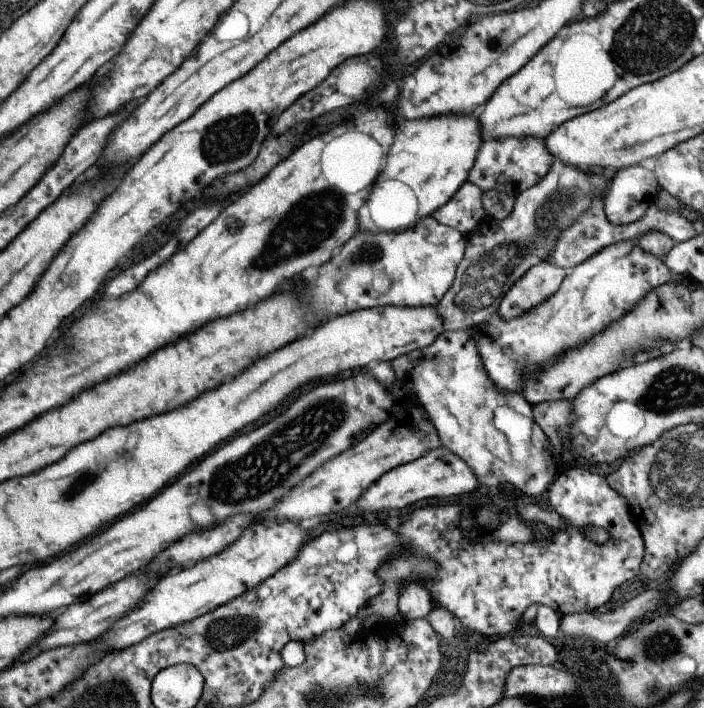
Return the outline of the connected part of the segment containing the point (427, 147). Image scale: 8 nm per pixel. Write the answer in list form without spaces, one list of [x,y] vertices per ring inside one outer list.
[[[433,116],[431,120],[393,120],[395,136],[391,148],[387,150],[387,158],[383,170],[379,172],[373,188],[368,189],[367,200],[357,210],[357,230],[361,232],[398,232],[411,228],[417,219],[429,216],[439,206],[457,192],[467,181],[469,169],[482,143],[477,120],[471,116]]]

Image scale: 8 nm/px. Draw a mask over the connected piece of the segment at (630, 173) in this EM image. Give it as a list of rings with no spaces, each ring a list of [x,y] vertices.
[[[631,165],[610,174],[611,184],[602,198],[607,222],[613,226],[637,222],[660,189],[653,171]]]

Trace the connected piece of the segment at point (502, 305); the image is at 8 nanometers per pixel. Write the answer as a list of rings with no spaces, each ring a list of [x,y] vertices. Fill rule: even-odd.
[[[548,261],[531,266],[507,290],[499,301],[495,314],[503,320],[513,320],[529,312],[531,308],[537,308],[543,300],[557,292],[561,280],[567,273],[568,270]]]

